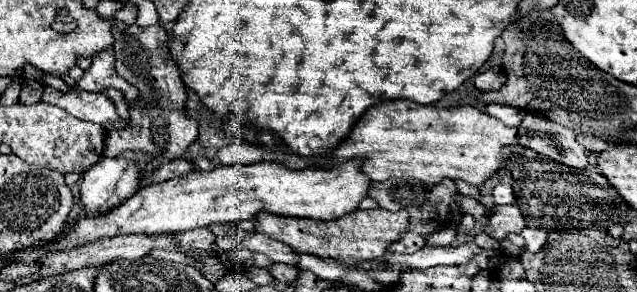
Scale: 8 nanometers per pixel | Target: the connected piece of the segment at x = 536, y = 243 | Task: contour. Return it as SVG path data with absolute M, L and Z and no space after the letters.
M526 227L520 235L526 239L526 249L528 249L528 251L532 251L532 253L538 253L538 251L544 247L544 243L546 243L548 231Z

